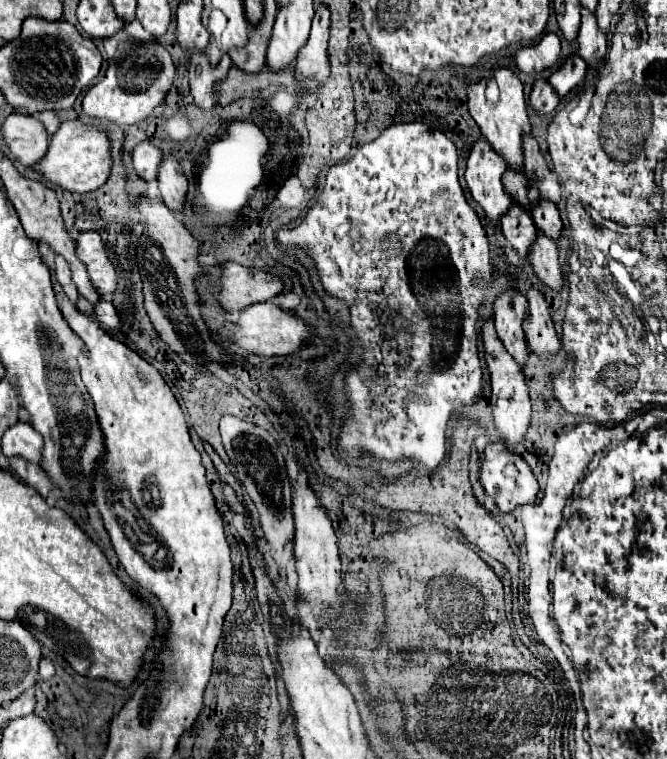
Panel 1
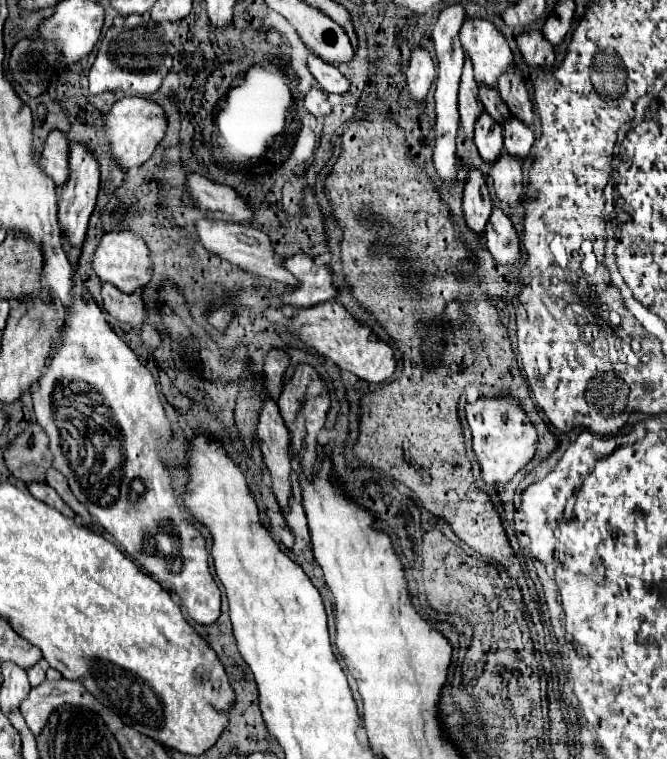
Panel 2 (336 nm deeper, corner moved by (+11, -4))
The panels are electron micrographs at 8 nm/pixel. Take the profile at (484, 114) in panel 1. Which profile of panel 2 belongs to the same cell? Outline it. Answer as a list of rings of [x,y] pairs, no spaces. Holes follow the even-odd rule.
[[[469,19],[463,23],[459,39],[465,57],[473,63],[477,85],[493,89],[497,79],[513,69],[513,55],[507,39],[495,29],[493,23],[483,19]]]

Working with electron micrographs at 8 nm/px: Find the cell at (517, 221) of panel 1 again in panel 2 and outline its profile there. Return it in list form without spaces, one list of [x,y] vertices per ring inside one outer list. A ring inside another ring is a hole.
[[[481,115],[475,125],[475,145],[485,163],[495,165],[503,149],[503,129],[489,115]]]

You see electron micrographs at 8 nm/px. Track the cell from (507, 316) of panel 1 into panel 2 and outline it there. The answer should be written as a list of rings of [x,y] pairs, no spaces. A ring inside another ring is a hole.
[[[469,171],[465,193],[463,193],[463,215],[467,227],[477,237],[485,237],[485,225],[491,217],[491,211],[493,205],[483,175],[479,171]]]

